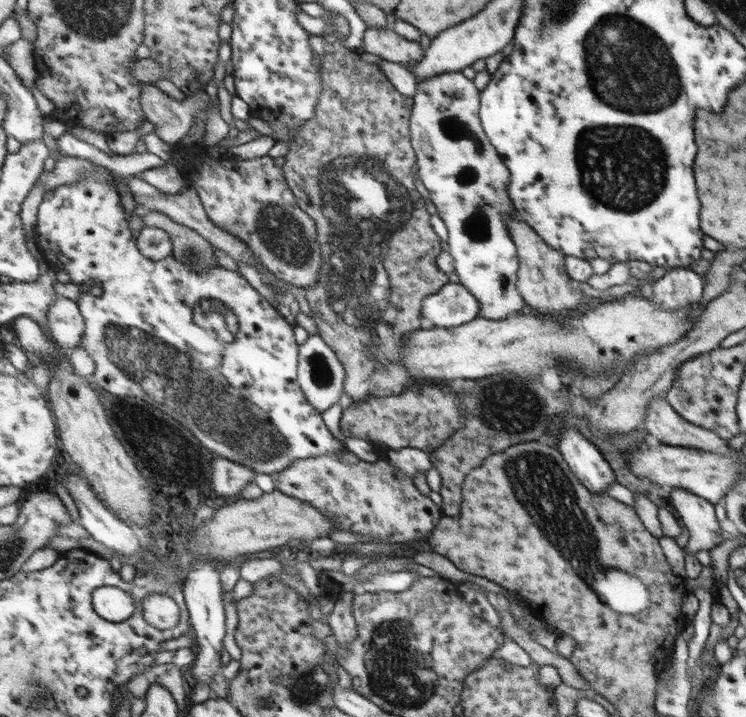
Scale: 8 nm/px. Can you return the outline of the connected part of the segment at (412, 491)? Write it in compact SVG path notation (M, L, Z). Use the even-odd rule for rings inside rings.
M351 451L338 455L314 455L309 459L294 459L290 466L278 472L278 490L288 496L312 504L321 509L330 520L337 521L338 530L354 532L366 538L380 538L382 542L401 543L426 541L432 534L434 527L443 515L442 507L436 505L428 495L422 494L404 471L392 467L388 461L378 458L375 462L366 462L358 458Z

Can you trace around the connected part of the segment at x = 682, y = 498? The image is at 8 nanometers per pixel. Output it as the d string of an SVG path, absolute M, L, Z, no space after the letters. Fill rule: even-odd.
M672 487L670 500L680 514L680 522L689 530L685 552L696 554L698 550L709 552L728 537L714 514L714 505L696 494L678 487Z

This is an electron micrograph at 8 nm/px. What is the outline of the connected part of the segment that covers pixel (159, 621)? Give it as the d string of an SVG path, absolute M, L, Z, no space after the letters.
M150 594L139 609L144 619L159 630L170 630L180 620L179 607L166 594Z

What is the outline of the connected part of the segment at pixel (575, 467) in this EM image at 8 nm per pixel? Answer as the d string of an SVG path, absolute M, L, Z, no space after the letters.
M574 427L561 432L557 441L562 456L578 480L590 492L604 495L612 486L612 482L616 481L616 476L610 464L602 458L600 450L594 444L590 444L578 430L574 430Z

